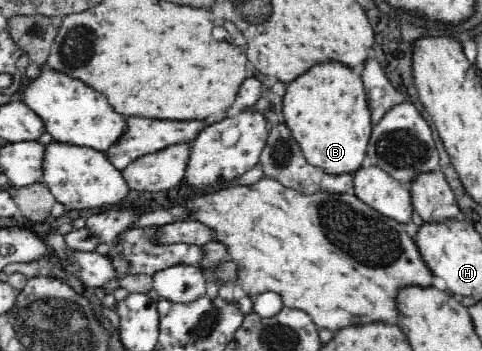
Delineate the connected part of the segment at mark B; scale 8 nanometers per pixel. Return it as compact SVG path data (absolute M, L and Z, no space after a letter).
M323 64L320 67L313 67L309 73L286 85L286 94L282 102L286 124L302 147L306 160L327 175L355 177L356 173L363 168L374 128L368 93L361 71L353 71L353 68L345 69L341 64Z

